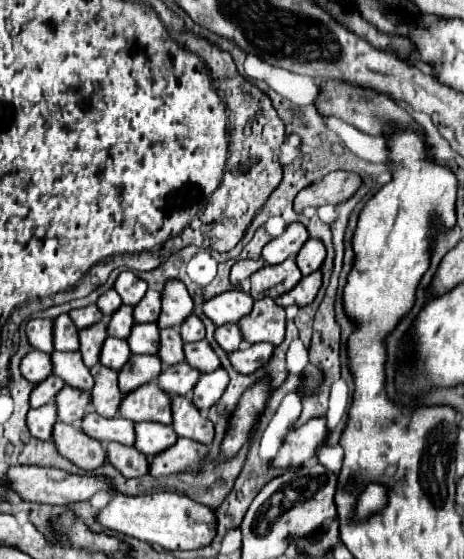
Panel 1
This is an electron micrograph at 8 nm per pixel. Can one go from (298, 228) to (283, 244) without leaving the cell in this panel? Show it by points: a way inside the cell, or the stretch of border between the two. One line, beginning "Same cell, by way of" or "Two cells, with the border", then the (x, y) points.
Same cell, by way of (289, 236)

